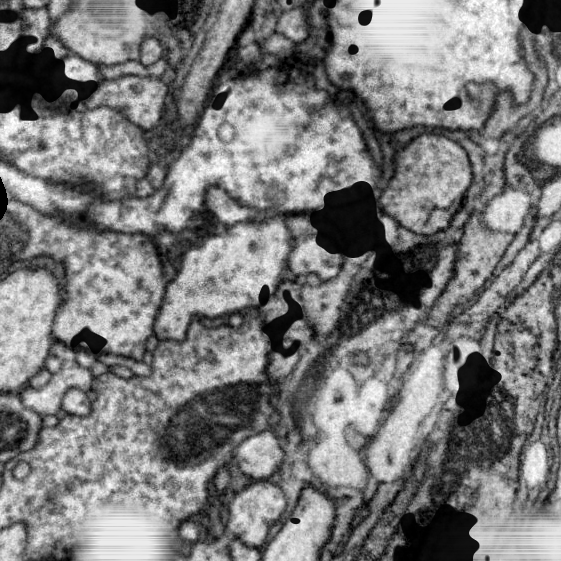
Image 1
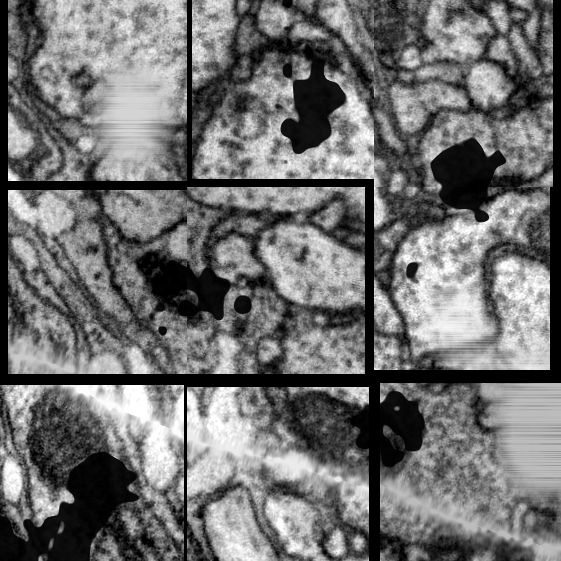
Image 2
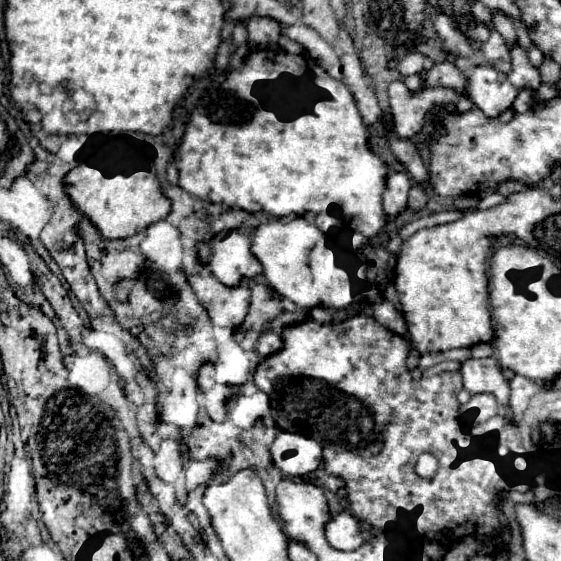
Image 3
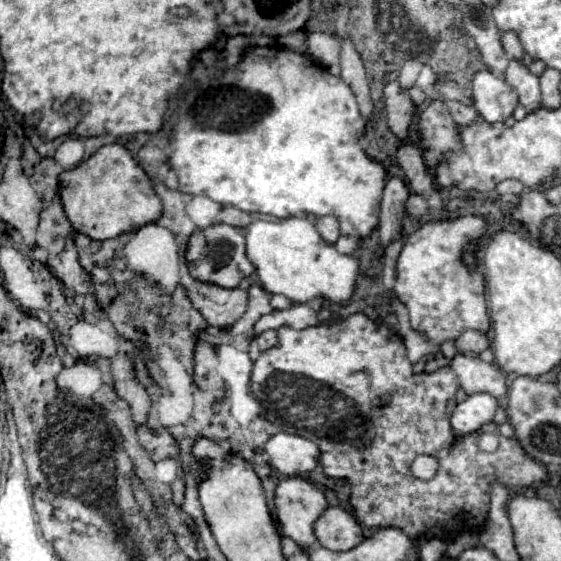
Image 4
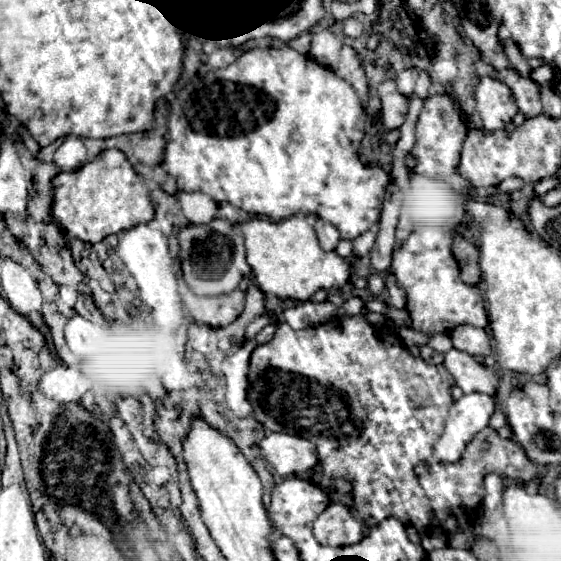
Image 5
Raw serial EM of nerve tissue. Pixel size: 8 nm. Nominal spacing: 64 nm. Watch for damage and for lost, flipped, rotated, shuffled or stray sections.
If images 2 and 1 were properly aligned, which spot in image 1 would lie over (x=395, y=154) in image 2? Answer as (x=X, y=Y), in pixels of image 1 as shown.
(x=163, y=153)

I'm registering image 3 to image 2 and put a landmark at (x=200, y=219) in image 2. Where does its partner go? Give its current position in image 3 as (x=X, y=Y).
(x=203, y=218)

